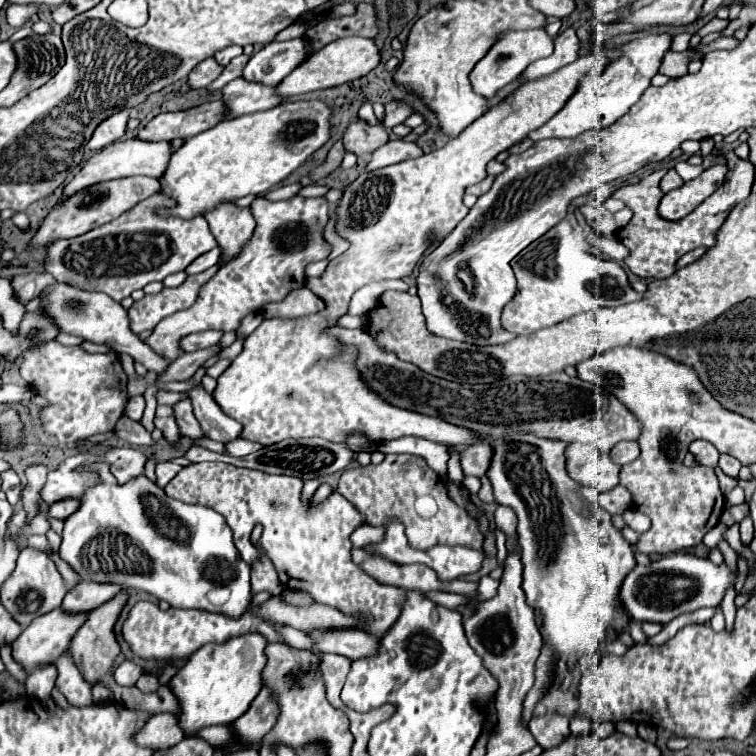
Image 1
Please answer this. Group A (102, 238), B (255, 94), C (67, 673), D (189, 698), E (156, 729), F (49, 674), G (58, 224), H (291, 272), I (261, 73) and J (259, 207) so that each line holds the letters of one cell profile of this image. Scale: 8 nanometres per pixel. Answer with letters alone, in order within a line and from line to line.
A
B
C
D
E
F
G
H J
I

